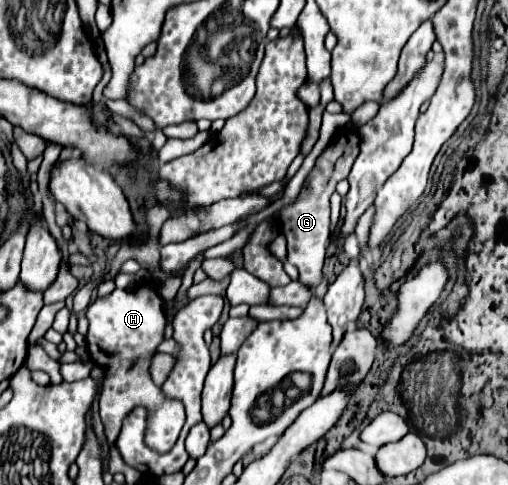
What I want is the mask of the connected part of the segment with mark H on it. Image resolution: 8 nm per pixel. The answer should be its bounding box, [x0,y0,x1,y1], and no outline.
[86,283,186,453]

